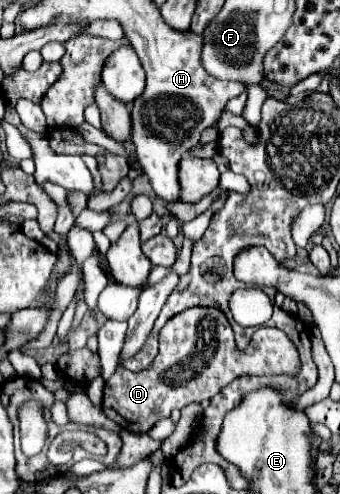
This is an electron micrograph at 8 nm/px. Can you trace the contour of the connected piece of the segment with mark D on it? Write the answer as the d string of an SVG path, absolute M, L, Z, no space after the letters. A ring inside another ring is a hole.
M195 307L171 317L159 331L159 353L155 361L139 371L117 369L105 385L103 413L115 425L131 433L145 433L157 421L191 401L205 401L217 395L227 383L241 375L295 375L299 373L299 351L281 329L263 327L253 335L245 353L235 349L233 329L219 309Z

